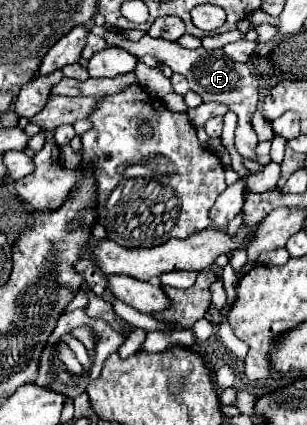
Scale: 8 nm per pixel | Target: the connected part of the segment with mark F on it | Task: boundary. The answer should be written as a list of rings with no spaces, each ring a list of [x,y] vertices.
[[[116,27],[106,29],[104,39],[106,39],[106,43],[110,47],[126,49],[126,51],[130,51],[136,57],[152,55],[152,57],[164,61],[174,73],[176,71],[182,73],[188,79],[190,87],[196,87],[196,93],[204,101],[222,101],[222,103],[228,103],[230,111],[234,111],[238,115],[238,127],[236,127],[236,141],[234,141],[234,145],[238,149],[246,149],[242,153],[247,153],[249,160],[254,161],[256,159],[255,148],[256,143],[258,143],[258,137],[256,137],[256,133],[252,129],[252,115],[254,115],[256,105],[258,105],[258,79],[256,79],[256,75],[252,75],[252,71],[248,69],[246,63],[236,63],[230,57],[224,57],[222,49],[208,51],[208,49],[200,47],[200,49],[190,51],[190,49],[184,49],[182,45],[178,45],[178,43],[172,43],[172,41],[166,41],[166,39],[154,39],[150,35],[142,35],[140,41],[132,41],[132,39],[128,39],[122,33],[122,29],[116,29]]]

